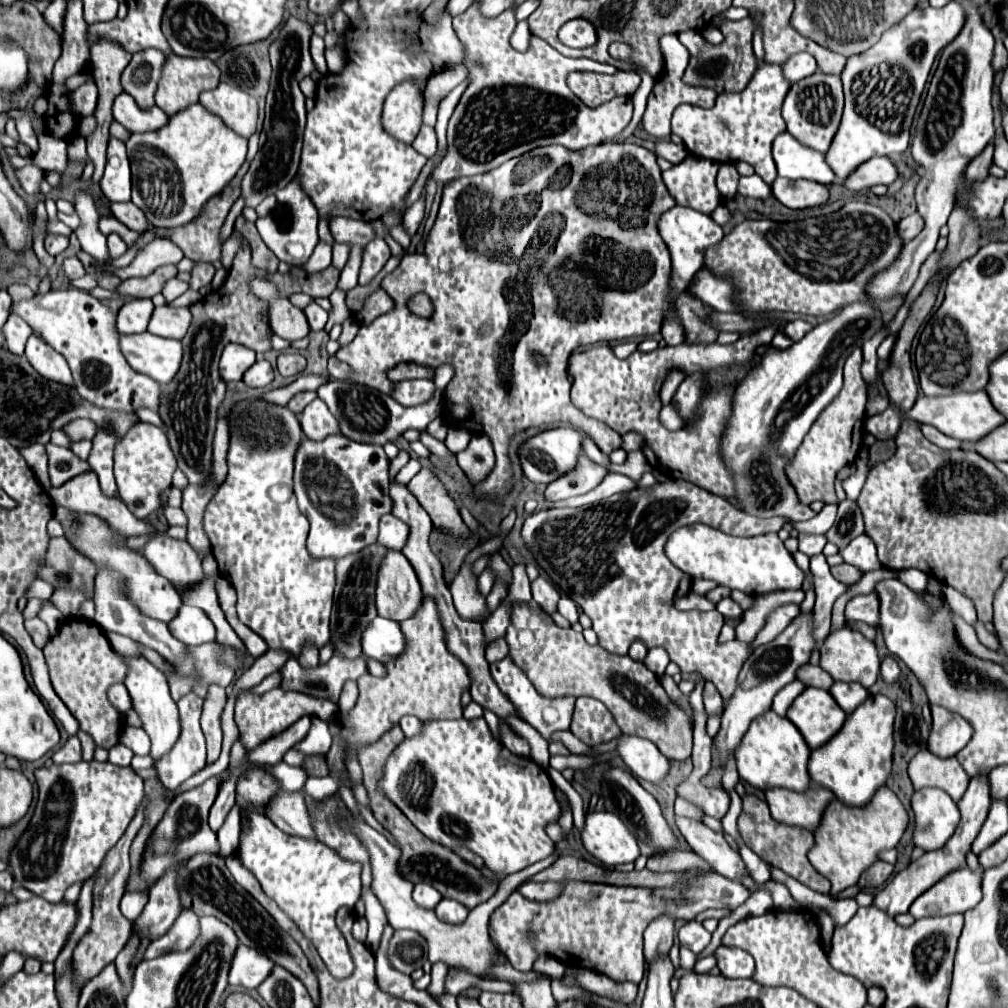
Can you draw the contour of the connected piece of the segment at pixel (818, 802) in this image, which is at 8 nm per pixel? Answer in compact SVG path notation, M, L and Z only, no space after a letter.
M809 785L807 793L791 793L789 789L765 789L765 799L773 819L813 831L827 803L833 799L833 793L819 785Z

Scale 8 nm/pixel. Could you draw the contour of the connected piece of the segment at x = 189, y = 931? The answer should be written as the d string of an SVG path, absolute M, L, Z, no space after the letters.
M181 911L181 915L171 925L171 929L163 937L149 943L145 951L145 959L155 959L175 949L189 949L197 939L197 935L199 935L197 915L193 911Z

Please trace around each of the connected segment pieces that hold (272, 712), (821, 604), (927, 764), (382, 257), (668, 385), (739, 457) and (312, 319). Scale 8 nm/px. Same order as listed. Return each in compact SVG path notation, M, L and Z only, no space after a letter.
M279 687L267 691L265 695L251 695L249 691L241 691L237 705L235 705L235 723L239 729L239 739L247 749L257 747L265 739L285 731L289 725L299 721L301 717L319 717L323 721L329 721L337 713L337 705L325 699L315 699L307 697L305 693L295 693L295 691L283 691Z
M815 555L811 557L811 573L815 579L815 593L817 593L817 601L815 601L815 641L823 643L829 633L831 633L831 607L833 601L845 593L849 587L839 583L837 579L833 579L833 575L829 573L829 565L825 561L825 555Z
M927 749L919 751L909 761L907 773L915 791L923 787L937 787L943 789L953 801L959 801L969 785L967 773L963 771L955 757L939 759Z
M381 237L373 239L365 247L365 251L363 251L363 263L361 263L361 273L359 273L359 283L361 285L369 283L383 269L383 265L387 263L389 257L391 257L389 245Z
M673 369L673 371L663 379L663 385L661 385L661 391L659 391L659 399L661 399L661 401L667 399L667 403L669 403L669 399L671 399L673 393L675 393L675 389L679 387L679 383L681 383L685 377L687 377L687 375L685 375L683 371Z
M847 305L787 351L769 345L761 357L761 365L735 389L731 417L723 427L721 457L727 469L731 469L731 477L735 477L735 501L745 513L755 513L755 517L781 515L791 521L815 517L815 513L795 497L795 489L785 473L787 461L795 457L819 413L839 395L843 387L843 365L851 349L861 347L881 325L881 313L871 309L871 305Z
M311 303L311 305L305 309L305 315L307 315L307 319L309 319L311 331L321 331L321 329L325 329L327 319L329 319L329 313L327 313L325 309L321 309L317 303Z

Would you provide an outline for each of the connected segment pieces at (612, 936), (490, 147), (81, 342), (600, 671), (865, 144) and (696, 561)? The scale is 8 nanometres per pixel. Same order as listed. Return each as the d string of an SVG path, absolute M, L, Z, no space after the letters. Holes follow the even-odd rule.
M719 873L705 875L681 875L683 889L647 889L647 887L617 887L605 883L585 883L585 881L567 881L563 883L563 893L559 899L549 903L537 903L525 899L519 891L513 891L509 899L495 909L489 917L489 937L497 949L509 959L509 963L517 971L531 971L533 963L539 955L549 955L561 961L565 967L581 967L589 971L597 971L607 975L613 981L631 981L639 983L645 975L645 959L643 959L643 931L647 925L659 917L659 913L667 913L667 909L675 909L677 921L691 921L705 909L737 909L751 895L741 883L727 881L727 877L719 877Z
M477 3L453 17L453 29L465 45L469 71L469 87L453 111L447 129L447 155L435 169L435 181L445 185L457 177L471 177L499 167L501 163L519 157L535 147L563 145L567 149L585 149L619 135L631 121L631 99L615 97L597 109L585 107L567 87L569 71L611 73L613 65L593 59L563 57L547 41L531 37L531 47L519 53L511 47L509 37L517 21L513 9L499 17L483 17L477 13ZM481 61L481 67L475 63Z
M51 289L47 293L35 293L31 299L11 303L11 313L25 319L33 331L41 333L41 337L67 359L81 397L93 405L119 411L137 411L139 407L157 411L161 395L159 383L129 367L119 351L115 313L101 301L93 299L87 291Z
M513 601L511 623L505 633L509 657L527 673L539 695L543 697L595 697L613 713L623 733L651 739L667 759L683 761L691 757L693 719L683 711L661 687L659 679L639 661L613 655L601 645L589 645L581 633L561 629L553 619L535 605L535 601Z
M951 1L941 9L913 9L901 23L893 25L889 31L883 33L879 43L875 43L871 49L865 53L853 55L847 59L847 65L841 73L843 81L843 93L845 93L845 109L843 117L839 123L839 129L835 133L835 141L831 143L831 149L825 155L827 165L833 169L837 181L843 181L849 173L853 173L863 161L875 157L875 155L893 155L893 151L905 151L909 149L911 137L909 137L909 127L915 115L915 109L919 105L919 97L923 93L923 87L927 83L931 65L939 51L947 47L963 29L965 21L963 5L959 1Z
M689 525L689 527L681 527L677 529L669 541L665 543L665 555L671 559L673 565L677 565L681 571L689 573L691 577L697 579L713 579L719 585L731 587L731 589L739 589L747 595L763 595L763 593L771 593L771 591L785 591L785 589L801 589L803 583L803 571L797 567L793 555L785 549L783 541L777 537L777 533L767 533L767 535L757 535L757 537L733 537L733 535L725 535L709 525Z

